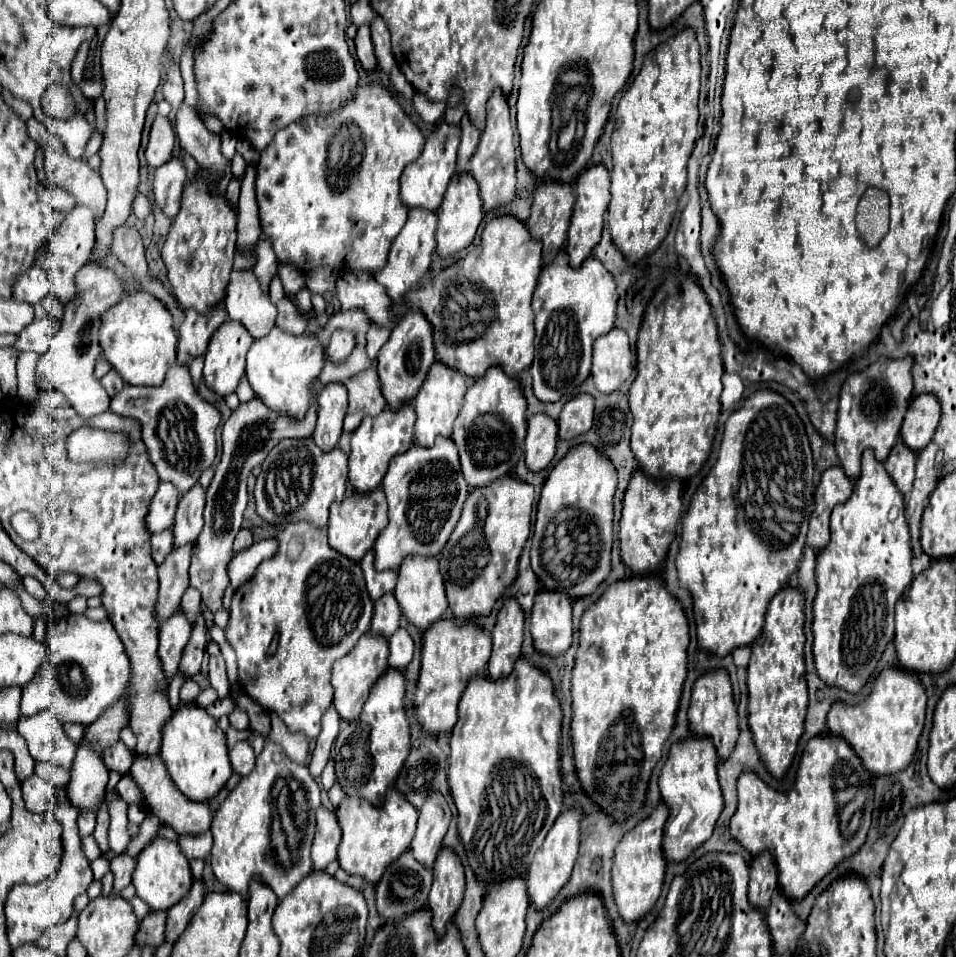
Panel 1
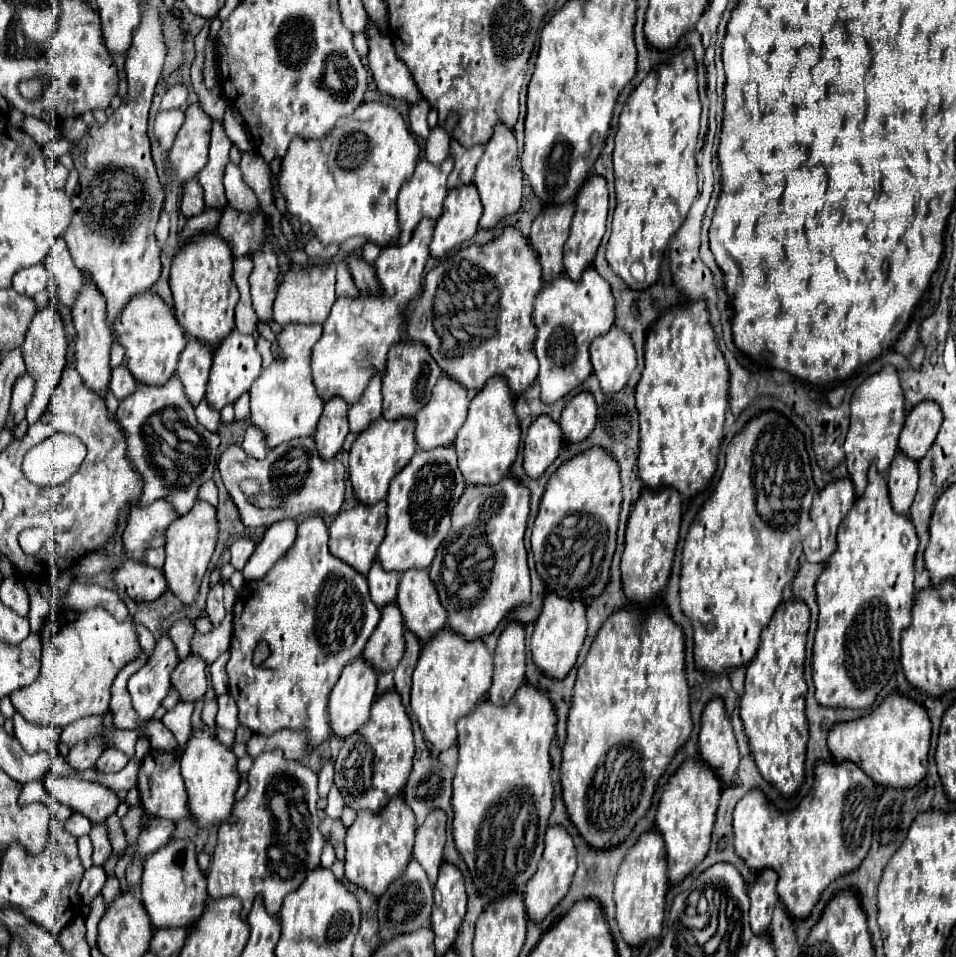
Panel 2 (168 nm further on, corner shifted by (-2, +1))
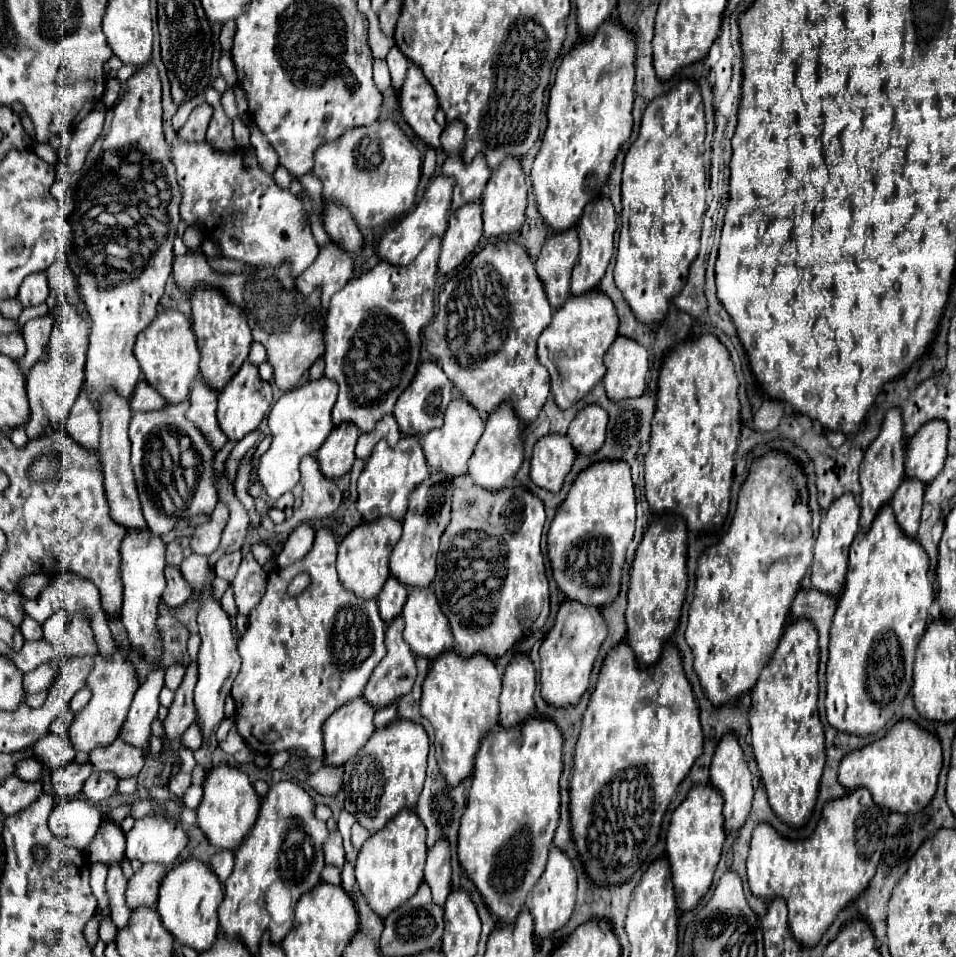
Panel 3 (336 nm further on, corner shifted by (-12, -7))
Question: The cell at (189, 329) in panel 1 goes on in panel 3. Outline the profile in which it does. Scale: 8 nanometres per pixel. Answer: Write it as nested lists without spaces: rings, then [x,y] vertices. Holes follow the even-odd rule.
[[[197,380],[191,386],[189,404],[191,406],[187,412],[187,420],[191,420],[199,428],[203,438],[207,438],[207,442],[211,442],[211,446],[215,446],[215,452],[219,452],[225,446],[227,436],[219,430],[217,418],[215,418],[217,392],[211,390],[203,380]]]

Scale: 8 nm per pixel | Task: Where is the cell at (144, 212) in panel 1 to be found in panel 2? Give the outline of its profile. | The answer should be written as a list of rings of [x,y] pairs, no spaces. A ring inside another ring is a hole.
[[[161,212],[159,222],[157,222],[157,240],[159,242],[165,242],[167,234],[169,234],[169,214],[167,212]]]

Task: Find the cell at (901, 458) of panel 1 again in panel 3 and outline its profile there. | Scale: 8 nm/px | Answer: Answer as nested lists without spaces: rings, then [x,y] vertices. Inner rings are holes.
[[[909,480],[899,486],[891,500],[891,508],[895,512],[897,524],[907,534],[909,538],[915,538],[919,530],[919,520],[921,520],[921,506],[923,506],[923,492],[925,484],[919,480]]]

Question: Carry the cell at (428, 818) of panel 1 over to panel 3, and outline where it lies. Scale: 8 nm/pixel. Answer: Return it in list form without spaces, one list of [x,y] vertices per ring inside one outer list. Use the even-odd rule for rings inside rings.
[[[439,840],[429,850],[425,864],[425,882],[433,890],[433,902],[445,906],[445,900],[451,892],[451,852],[447,840]]]

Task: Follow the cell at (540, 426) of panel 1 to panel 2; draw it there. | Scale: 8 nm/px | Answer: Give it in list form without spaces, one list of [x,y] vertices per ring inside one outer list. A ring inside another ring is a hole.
[[[539,416],[527,432],[525,438],[525,460],[523,468],[531,478],[539,478],[559,456],[561,448],[561,428],[549,416]]]

